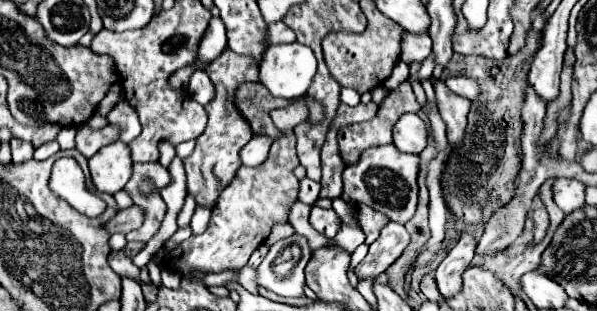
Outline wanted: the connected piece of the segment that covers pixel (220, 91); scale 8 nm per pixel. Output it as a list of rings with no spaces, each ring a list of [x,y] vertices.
[[[225,49],[217,57],[217,61],[213,61],[207,67],[207,75],[215,83],[215,99],[209,105],[205,105],[209,123],[207,123],[207,129],[203,131],[203,135],[197,137],[197,145],[195,145],[193,153],[187,159],[183,159],[183,167],[185,167],[185,175],[187,175],[187,193],[191,193],[195,197],[197,205],[211,209],[217,203],[221,189],[225,185],[229,185],[229,181],[233,181],[237,169],[241,167],[239,151],[253,137],[249,123],[245,121],[245,117],[241,117],[241,113],[237,113],[235,91],[243,83],[249,83],[249,81],[257,83],[259,77],[257,77],[257,65],[251,57],[237,55],[229,49]]]

